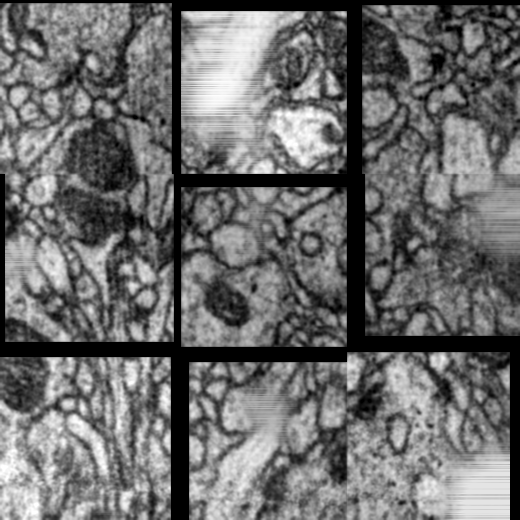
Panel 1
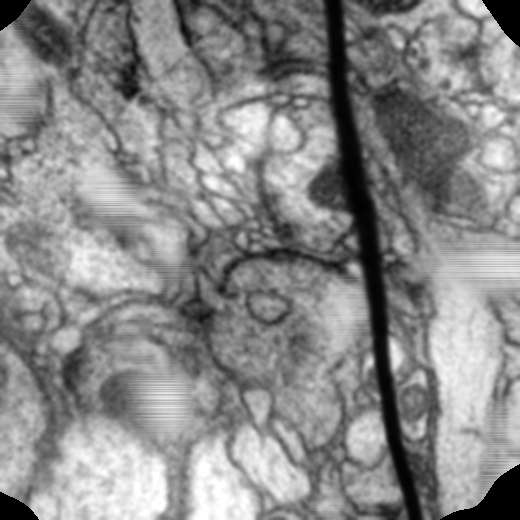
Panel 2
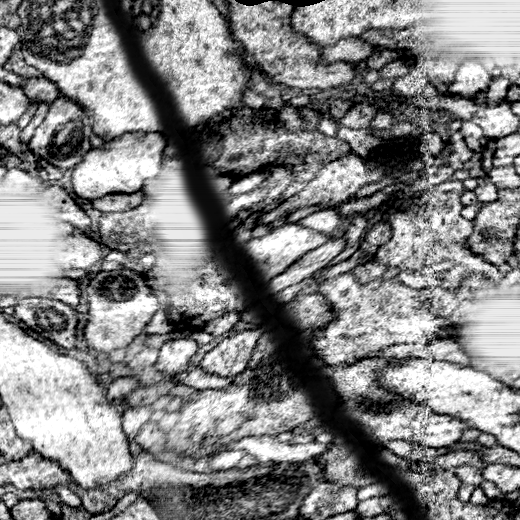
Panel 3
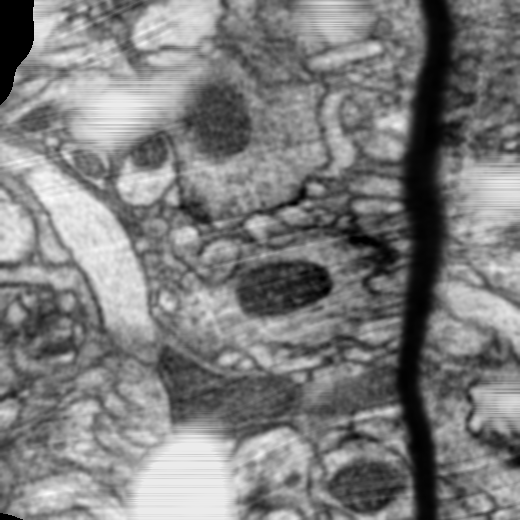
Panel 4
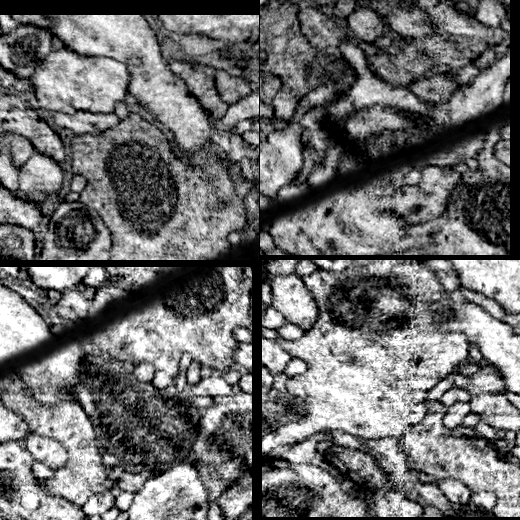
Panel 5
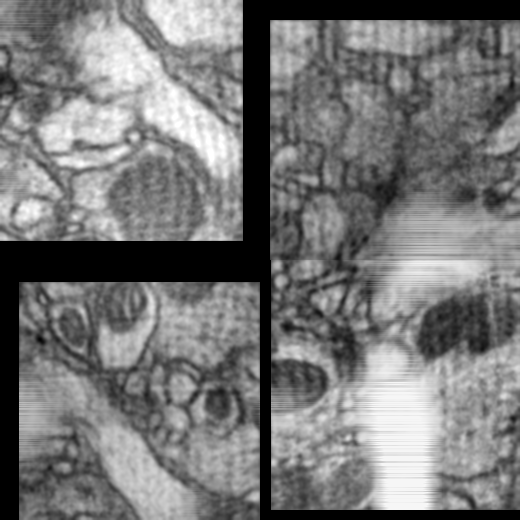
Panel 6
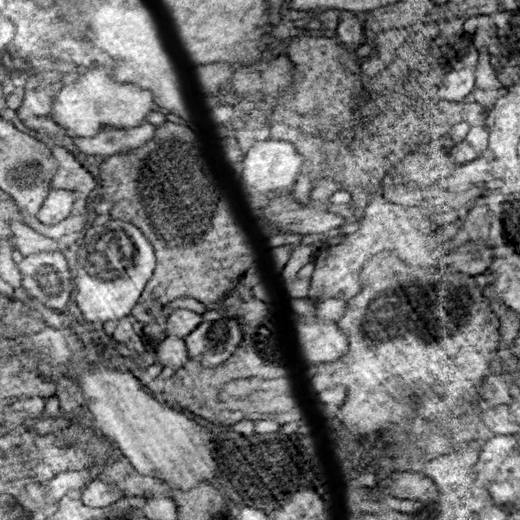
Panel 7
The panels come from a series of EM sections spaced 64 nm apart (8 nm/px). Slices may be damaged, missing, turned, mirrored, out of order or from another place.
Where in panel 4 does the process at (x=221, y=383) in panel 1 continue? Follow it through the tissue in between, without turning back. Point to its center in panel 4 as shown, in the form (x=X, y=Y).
(x=380, y=282)

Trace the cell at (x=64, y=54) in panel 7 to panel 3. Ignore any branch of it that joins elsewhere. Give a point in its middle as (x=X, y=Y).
(x=41, y=91)

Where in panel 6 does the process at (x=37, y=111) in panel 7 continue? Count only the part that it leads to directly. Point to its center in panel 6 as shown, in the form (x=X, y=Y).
(x=24, y=114)

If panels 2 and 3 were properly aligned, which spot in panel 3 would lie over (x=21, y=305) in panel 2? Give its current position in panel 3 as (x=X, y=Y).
(x=358, y=112)

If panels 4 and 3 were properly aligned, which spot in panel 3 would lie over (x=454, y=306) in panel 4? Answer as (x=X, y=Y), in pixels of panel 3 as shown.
(x=437, y=399)

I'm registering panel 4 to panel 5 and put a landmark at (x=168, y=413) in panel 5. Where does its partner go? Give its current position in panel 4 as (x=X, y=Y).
(x=256, y=388)

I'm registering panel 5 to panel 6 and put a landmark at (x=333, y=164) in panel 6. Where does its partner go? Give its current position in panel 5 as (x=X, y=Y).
(x=287, y=96)

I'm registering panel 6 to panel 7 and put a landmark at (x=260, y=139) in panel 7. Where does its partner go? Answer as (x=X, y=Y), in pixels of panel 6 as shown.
(x=313, y=187)

